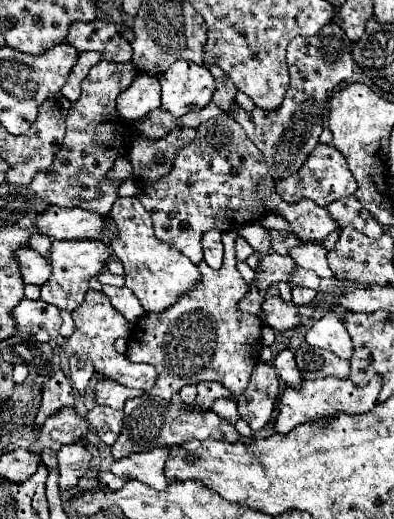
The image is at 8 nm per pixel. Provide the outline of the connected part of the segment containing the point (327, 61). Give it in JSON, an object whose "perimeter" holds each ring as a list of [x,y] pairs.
{"perimeter":[[[333,21],[327,23],[327,27],[323,27],[313,37],[295,37],[287,47],[287,65],[289,65],[291,85],[287,89],[287,95],[285,95],[281,107],[277,107],[275,111],[263,111],[261,107],[255,107],[253,111],[245,111],[239,103],[233,103],[233,107],[229,109],[229,115],[247,131],[249,139],[263,151],[265,161],[271,169],[273,181],[279,181],[279,179],[285,179],[285,177],[297,173],[299,167],[303,165],[303,161],[307,159],[307,155],[315,149],[315,145],[319,145],[319,135],[323,131],[323,115],[329,107],[329,97],[333,95],[335,89],[339,89],[353,75],[351,51],[353,51],[353,41],[349,41],[347,35]]]}

